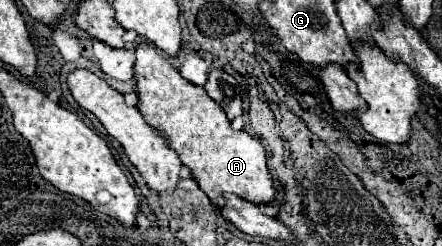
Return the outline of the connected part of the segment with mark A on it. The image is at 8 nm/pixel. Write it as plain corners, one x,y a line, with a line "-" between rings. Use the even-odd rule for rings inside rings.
149,43
137,47
135,77
141,115
153,129
167,137
169,147
175,149
181,163
193,171
195,181
217,209
225,207
225,193
235,193
253,205
269,205
277,199
265,149
259,139
245,131
231,129
223,109
215,105
203,87
183,79
159,49

